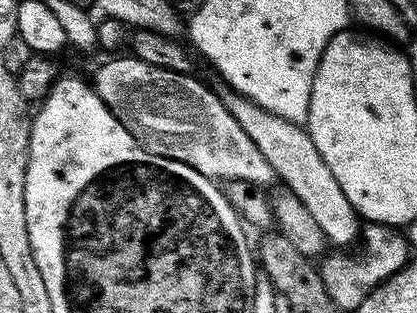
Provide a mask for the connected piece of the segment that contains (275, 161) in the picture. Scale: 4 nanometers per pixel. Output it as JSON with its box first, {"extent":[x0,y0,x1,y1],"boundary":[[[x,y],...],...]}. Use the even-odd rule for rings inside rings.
{"extent":[220,89,363,248],"boundary":[[[226,89],[220,95],[221,103],[239,120],[239,128],[251,136],[251,144],[263,152],[263,158],[267,164],[271,164],[274,175],[282,178],[284,189],[289,190],[311,212],[311,217],[323,228],[323,236],[326,243],[333,248],[349,248],[353,241],[358,241],[363,230],[363,222],[356,208],[343,196],[343,188],[339,188],[339,180],[335,180],[331,168],[327,168],[327,160],[319,156],[319,148],[311,140],[308,129],[296,122],[288,122],[279,116],[275,116],[259,108],[251,99],[237,91]]]}

